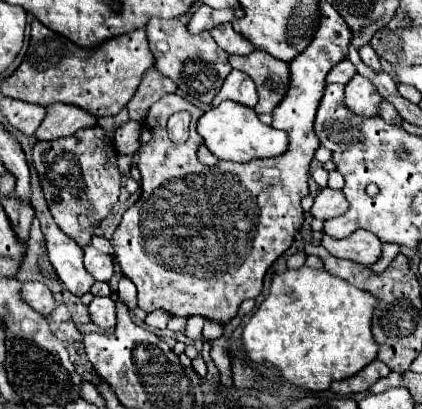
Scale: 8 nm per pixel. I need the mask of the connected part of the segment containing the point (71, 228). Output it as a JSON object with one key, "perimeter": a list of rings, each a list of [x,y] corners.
{"perimeter":[[[91,127],[71,137],[37,141],[33,147],[33,163],[55,223],[73,237],[77,245],[87,247],[91,235],[95,235],[95,227],[109,213],[121,189],[121,173],[117,169],[117,151],[113,143],[101,127]]]}

